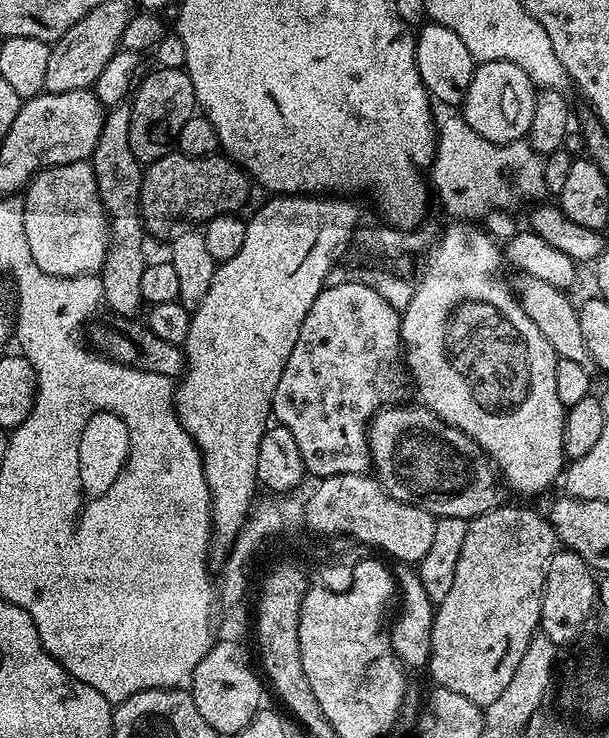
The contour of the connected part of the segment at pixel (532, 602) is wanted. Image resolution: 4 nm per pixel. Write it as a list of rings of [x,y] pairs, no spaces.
[[[491,508],[486,514],[476,516],[468,521],[466,538],[462,541],[462,552],[458,554],[458,566],[454,569],[454,583],[450,595],[435,609],[433,628],[430,634],[429,658],[426,665],[426,672],[436,679],[435,683],[446,690],[454,690],[454,694],[462,694],[462,698],[470,698],[470,702],[481,706],[487,706],[506,690],[510,678],[514,678],[514,670],[518,670],[518,662],[522,662],[522,654],[526,654],[526,646],[530,646],[530,638],[540,627],[540,611],[542,610],[542,590],[546,578],[546,566],[550,558],[558,551],[556,532],[552,529],[547,517],[534,512],[530,508]]]

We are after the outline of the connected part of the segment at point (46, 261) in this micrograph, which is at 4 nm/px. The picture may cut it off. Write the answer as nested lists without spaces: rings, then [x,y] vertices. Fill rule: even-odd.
[[[79,160],[57,168],[42,168],[26,185],[23,193],[26,242],[40,272],[51,276],[90,276],[101,271],[107,257],[109,222],[95,184],[91,163]]]

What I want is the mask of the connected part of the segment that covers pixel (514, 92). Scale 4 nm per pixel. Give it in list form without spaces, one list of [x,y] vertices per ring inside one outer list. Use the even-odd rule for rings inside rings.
[[[499,60],[477,63],[476,73],[470,78],[462,105],[463,118],[467,124],[474,126],[474,130],[478,130],[478,134],[482,134],[482,138],[495,144],[512,144],[516,140],[524,140],[533,121],[537,91],[526,70],[518,70],[514,62]]]

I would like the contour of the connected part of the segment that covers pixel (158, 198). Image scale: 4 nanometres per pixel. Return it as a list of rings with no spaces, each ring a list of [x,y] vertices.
[[[174,150],[143,169],[140,219],[149,233],[160,236],[175,220],[207,222],[215,216],[239,213],[252,188],[254,184],[248,173],[223,154],[187,156]]]

